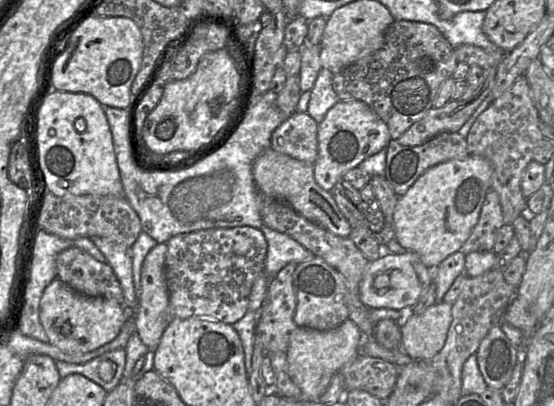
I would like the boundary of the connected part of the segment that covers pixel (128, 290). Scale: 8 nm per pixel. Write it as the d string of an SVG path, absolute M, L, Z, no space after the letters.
M93 236L90 239L112 267L121 285L125 306L136 310L137 296L133 284L131 249L99 236Z

